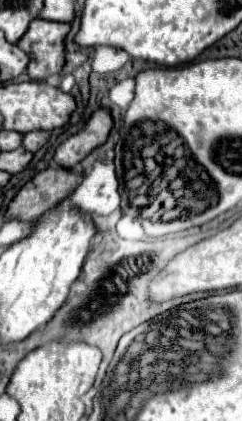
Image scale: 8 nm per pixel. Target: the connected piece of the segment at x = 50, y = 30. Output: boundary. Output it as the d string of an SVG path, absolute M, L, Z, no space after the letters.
M46 19L30 21L26 35L22 35L16 45L22 51L26 51L26 55L30 55L30 63L28 63L26 71L32 79L46 79L64 67L64 43L62 41L68 31L70 31L68 23L56 23L56 21L46 21Z

